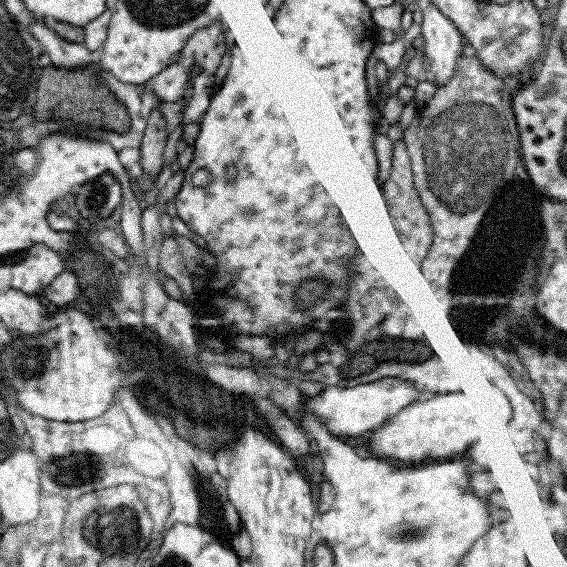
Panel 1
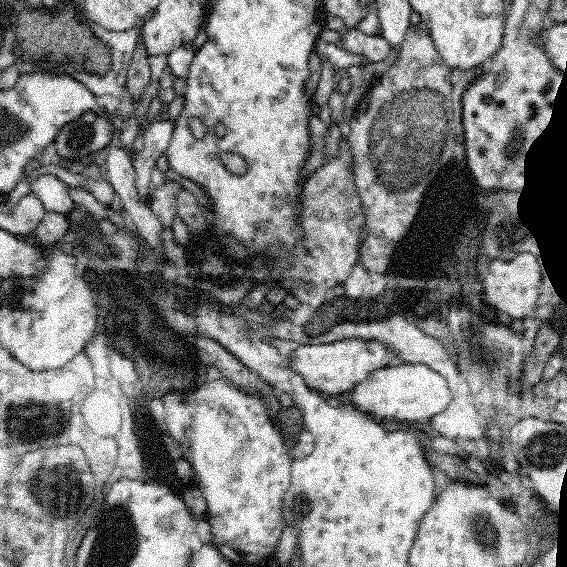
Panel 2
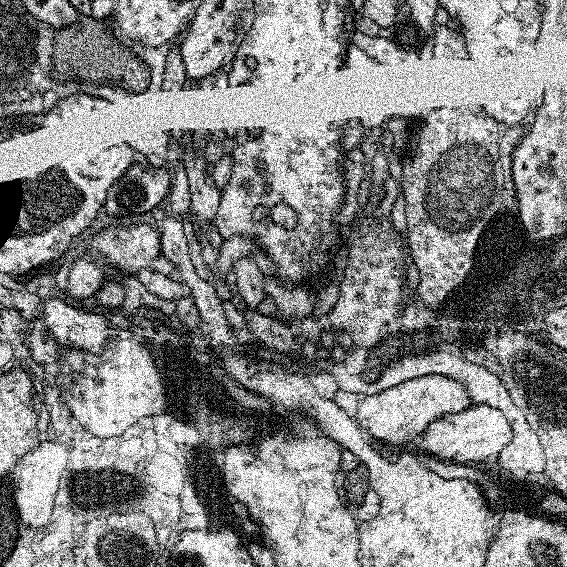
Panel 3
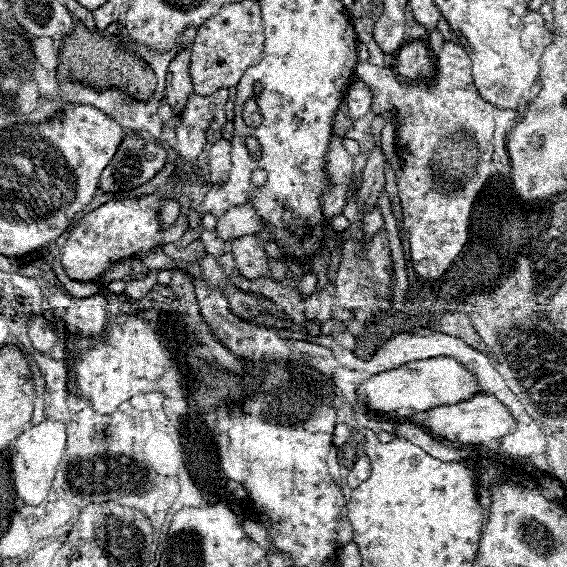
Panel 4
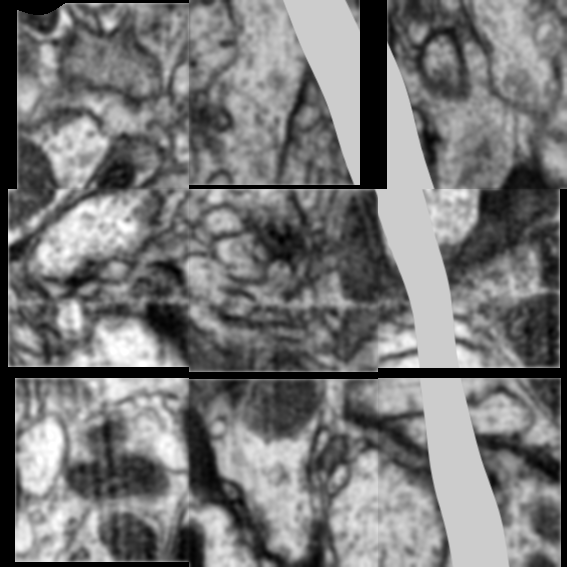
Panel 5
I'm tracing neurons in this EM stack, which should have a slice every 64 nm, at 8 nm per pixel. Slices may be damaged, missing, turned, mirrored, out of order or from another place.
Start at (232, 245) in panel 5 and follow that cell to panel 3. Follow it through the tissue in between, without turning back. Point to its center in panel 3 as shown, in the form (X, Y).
(252, 285)

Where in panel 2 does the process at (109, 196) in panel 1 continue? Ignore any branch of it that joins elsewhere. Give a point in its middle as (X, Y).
(90, 134)

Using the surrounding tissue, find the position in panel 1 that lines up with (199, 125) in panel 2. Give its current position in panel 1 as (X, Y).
(208, 179)

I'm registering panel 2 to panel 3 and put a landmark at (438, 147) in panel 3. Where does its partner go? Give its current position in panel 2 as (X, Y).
(391, 99)

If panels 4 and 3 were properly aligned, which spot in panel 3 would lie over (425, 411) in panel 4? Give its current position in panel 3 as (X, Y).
(430, 430)

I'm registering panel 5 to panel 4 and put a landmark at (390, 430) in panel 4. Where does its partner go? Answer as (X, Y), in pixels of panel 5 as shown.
(368, 437)

